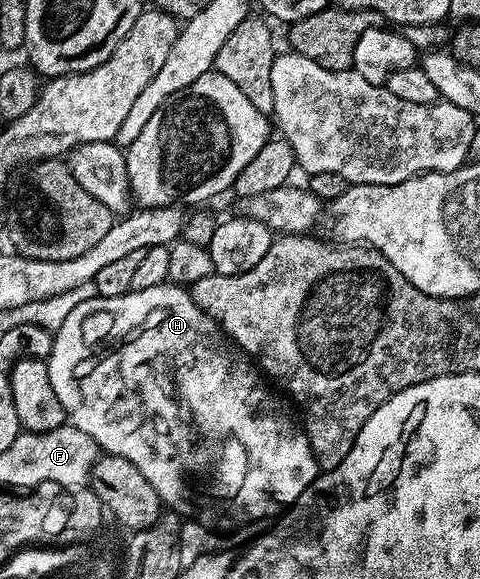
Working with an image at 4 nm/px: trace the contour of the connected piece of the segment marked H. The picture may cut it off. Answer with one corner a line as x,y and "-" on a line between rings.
166,281
151,285
151,289
131,290
119,297
88,299
83,301
83,305
75,305
75,309
67,313
67,321
63,321
53,336
53,348
47,362
51,373
51,389
55,389
55,397
59,397
68,422
94,439
102,452
131,461
131,465
135,465
151,483
162,504
182,517
204,523
213,529
236,529
242,525
265,521
268,515
280,516
317,480
319,468
315,453
298,416
296,419
289,412
290,404
276,395
278,392
267,382
256,362
230,342
225,332
193,300
192,294
184,286

